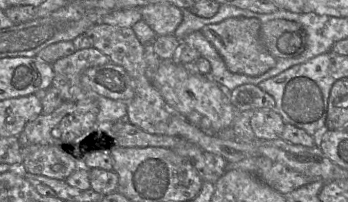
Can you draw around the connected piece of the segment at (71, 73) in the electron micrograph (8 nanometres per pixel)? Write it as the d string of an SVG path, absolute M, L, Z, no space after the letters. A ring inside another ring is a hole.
M94 47L76 50L73 54L60 58L52 64L53 71L54 71L52 87L55 87L59 91L64 101L78 102L85 99L97 99L97 96L100 96L100 95L96 95L91 90L86 89L82 85L81 76L82 76L82 73L88 68L95 67L95 66L102 66L109 63L111 63L110 58Z

